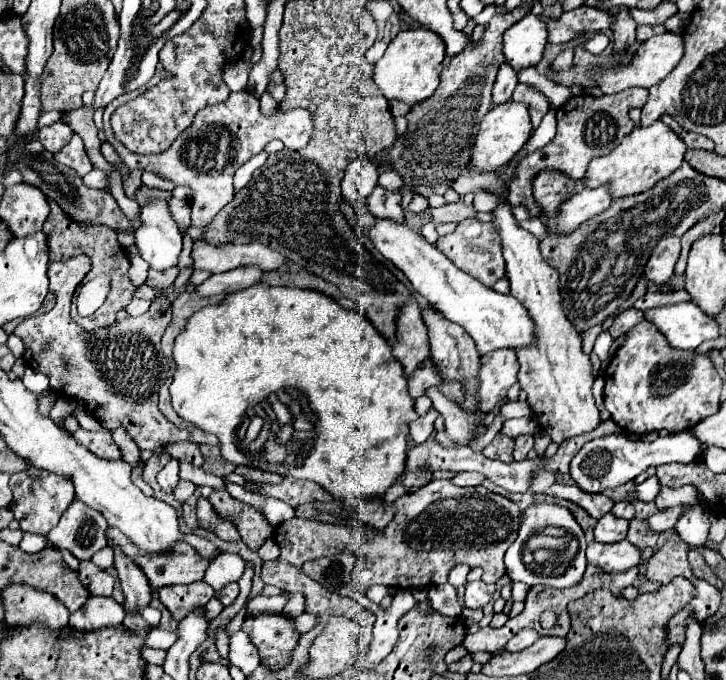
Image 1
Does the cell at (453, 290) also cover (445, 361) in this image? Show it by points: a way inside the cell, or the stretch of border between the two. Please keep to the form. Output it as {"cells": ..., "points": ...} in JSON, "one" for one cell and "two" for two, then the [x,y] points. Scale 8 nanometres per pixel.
{"cells":"two","points":[[429,307],[439,312],[439,315],[445,316],[446,320],[451,320],[466,330],[471,339],[474,339],[481,357]]}

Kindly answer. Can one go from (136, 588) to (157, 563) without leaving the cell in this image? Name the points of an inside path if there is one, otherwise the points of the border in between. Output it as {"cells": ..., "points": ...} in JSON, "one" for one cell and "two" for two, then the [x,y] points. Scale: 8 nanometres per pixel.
{"cells":"two","points":[[108,544],[118,545],[135,563],[138,563],[153,589]]}

